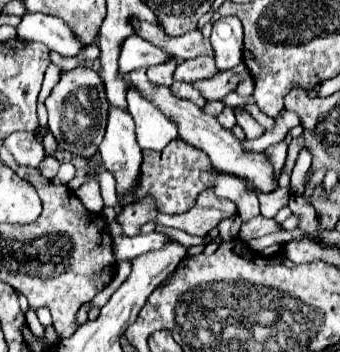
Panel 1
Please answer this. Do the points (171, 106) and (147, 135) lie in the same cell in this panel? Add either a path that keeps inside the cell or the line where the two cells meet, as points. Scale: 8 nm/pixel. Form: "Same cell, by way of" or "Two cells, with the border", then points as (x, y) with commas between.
Two cells, with the border (144, 96), (145, 99), (152, 101), (166, 116), (169, 116), (169, 119), (172, 119), (173, 123), (177, 124), (177, 131), (179, 131), (181, 138)

